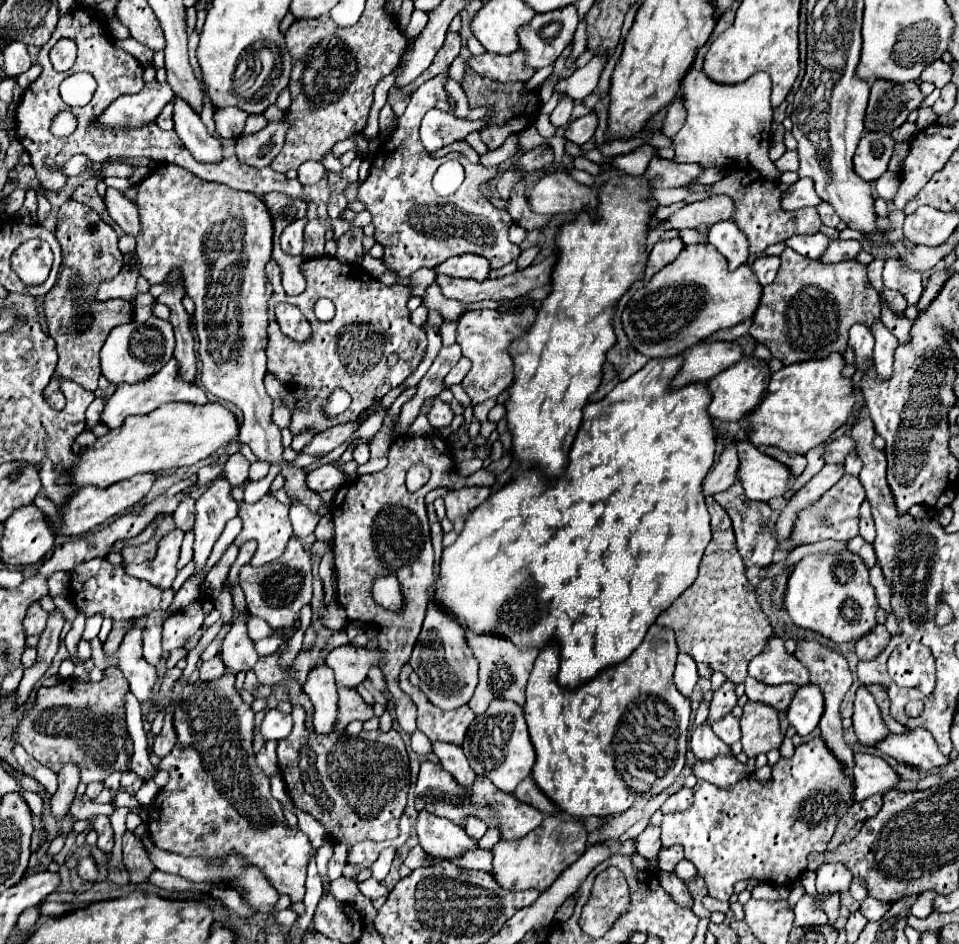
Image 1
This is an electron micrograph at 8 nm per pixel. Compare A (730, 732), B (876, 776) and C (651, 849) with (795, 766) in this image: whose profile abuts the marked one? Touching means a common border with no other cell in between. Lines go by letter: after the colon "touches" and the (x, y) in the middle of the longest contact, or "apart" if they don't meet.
A: apart
B: touches (853, 785)
C: touches (660, 836)

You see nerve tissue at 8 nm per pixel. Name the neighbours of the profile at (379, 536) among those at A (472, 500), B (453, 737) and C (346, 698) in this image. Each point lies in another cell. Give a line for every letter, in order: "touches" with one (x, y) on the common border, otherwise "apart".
A: touches (472, 485)
B: touches (408, 695)
C: apart

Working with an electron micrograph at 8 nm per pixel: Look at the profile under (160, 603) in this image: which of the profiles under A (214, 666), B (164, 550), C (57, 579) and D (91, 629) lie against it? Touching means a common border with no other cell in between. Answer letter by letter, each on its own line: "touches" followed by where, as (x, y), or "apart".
A: apart
B: touches (144, 579)
C: touches (69, 582)
D: touches (95, 613)

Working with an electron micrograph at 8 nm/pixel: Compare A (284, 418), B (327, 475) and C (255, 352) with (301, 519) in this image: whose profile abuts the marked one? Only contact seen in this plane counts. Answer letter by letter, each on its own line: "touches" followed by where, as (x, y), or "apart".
A: apart
B: apart
C: touches (311, 510)

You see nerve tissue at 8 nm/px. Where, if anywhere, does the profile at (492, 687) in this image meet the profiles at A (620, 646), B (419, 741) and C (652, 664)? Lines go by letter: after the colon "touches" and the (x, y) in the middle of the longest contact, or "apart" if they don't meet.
A: touches (500, 636)
B: apart
C: touches (528, 677)

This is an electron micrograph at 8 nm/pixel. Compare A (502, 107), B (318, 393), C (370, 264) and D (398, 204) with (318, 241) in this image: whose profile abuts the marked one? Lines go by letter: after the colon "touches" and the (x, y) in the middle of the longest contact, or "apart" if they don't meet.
A: apart
B: touches (313, 258)
C: apart
D: apart

